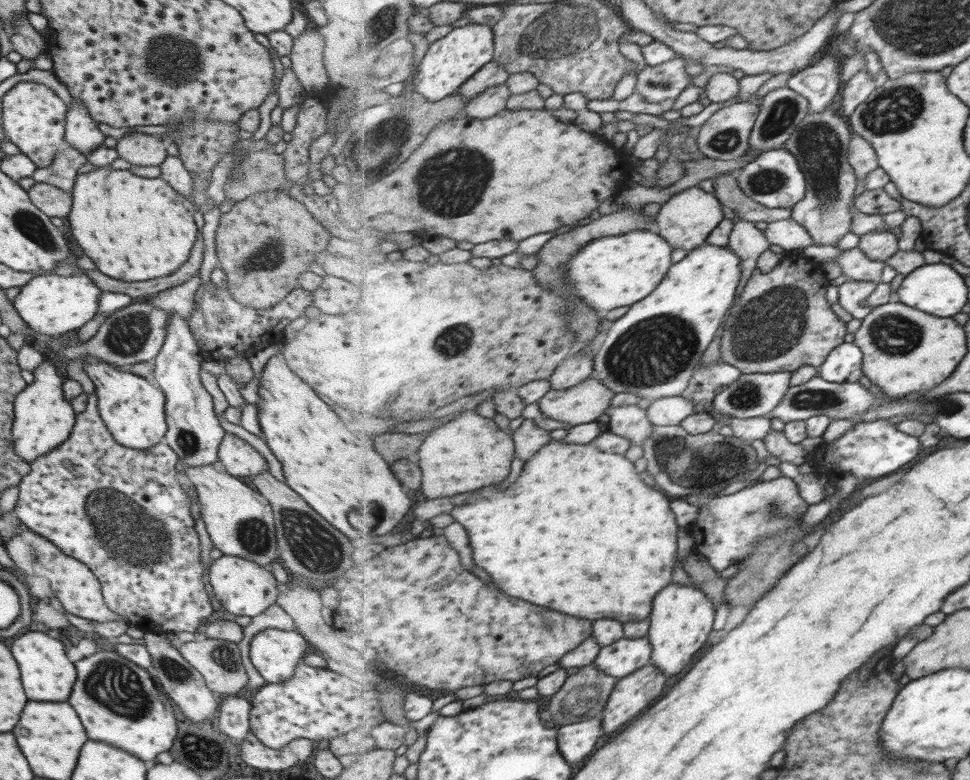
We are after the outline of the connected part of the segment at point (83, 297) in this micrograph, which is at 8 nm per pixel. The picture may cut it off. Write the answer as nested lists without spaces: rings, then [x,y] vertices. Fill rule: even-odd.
[[[83,271],[62,277],[55,273],[37,274],[20,287],[11,304],[33,334],[47,334],[51,337],[77,330],[89,322],[98,309],[98,296],[102,290]]]

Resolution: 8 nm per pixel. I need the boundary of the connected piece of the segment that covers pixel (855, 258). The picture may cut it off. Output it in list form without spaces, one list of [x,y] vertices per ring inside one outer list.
[[[860,246],[843,251],[838,257],[826,259],[821,264],[829,264],[829,262],[839,264],[848,280],[873,281],[877,284],[881,283],[883,267],[887,265],[886,262],[869,258]]]

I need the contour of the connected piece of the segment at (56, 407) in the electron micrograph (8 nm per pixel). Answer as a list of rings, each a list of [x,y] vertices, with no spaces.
[[[43,359],[32,370],[32,375],[33,381],[16,394],[12,405],[11,438],[14,451],[28,463],[67,439],[76,418],[70,401],[63,398],[62,381],[53,364]]]

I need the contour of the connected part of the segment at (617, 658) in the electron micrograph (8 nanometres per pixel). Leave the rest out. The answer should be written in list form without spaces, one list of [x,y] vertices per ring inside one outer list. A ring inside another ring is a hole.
[[[624,636],[621,640],[602,647],[594,663],[599,670],[620,679],[651,664],[653,653],[654,646],[648,636],[634,639]]]

